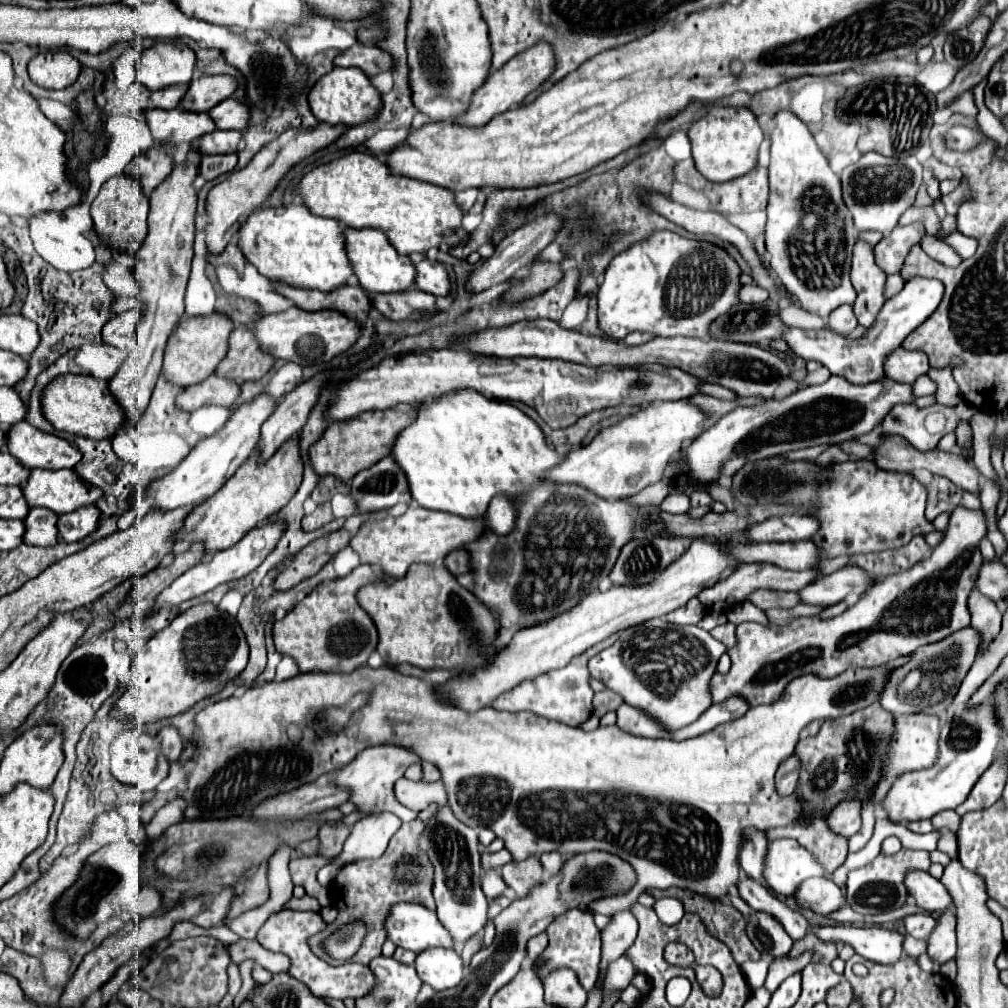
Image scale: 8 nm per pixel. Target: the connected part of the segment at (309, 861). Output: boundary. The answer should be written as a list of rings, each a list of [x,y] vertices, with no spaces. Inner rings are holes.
[[[297,857],[297,859],[291,859],[289,863],[289,871],[291,871],[291,877],[293,877],[293,883],[295,885],[301,885],[307,895],[315,897],[321,907],[327,907],[331,901],[329,901],[329,895],[327,895],[327,889],[321,887],[317,883],[317,871],[325,865],[329,865],[333,859],[329,857]]]

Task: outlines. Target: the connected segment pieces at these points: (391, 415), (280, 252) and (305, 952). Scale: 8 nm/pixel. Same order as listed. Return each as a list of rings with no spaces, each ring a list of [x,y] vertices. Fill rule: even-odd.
[[[383,409],[381,413],[361,413],[361,417],[355,417],[345,425],[331,423],[325,435],[309,449],[311,463],[319,475],[335,475],[341,481],[351,481],[359,471],[369,469],[369,465],[375,465],[389,455],[397,433],[401,433],[409,421],[413,421],[413,409]]]
[[[285,205],[281,209],[267,207],[253,213],[239,229],[237,247],[261,275],[291,287],[335,291],[353,275],[339,223],[313,215],[305,205]]]
[[[277,911],[259,929],[257,939],[265,949],[269,949],[273,953],[285,953],[291,959],[289,973],[293,977],[297,977],[301,983],[305,983],[313,995],[333,997],[333,999],[345,999],[345,997],[357,999],[357,997],[367,995],[375,985],[373,973],[369,967],[359,965],[359,963],[345,963],[341,967],[333,967],[311,953],[307,939],[311,935],[323,931],[323,929],[325,929],[325,921],[321,919],[319,913],[313,913],[313,911],[305,911],[305,913],[301,913],[301,911]]]

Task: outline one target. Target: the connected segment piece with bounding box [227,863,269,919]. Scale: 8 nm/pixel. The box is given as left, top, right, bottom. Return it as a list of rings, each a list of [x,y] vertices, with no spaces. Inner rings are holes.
[[[263,863],[261,867],[257,867],[255,875],[245,881],[243,885],[243,891],[239,897],[233,899],[231,903],[231,911],[229,911],[229,919],[241,915],[243,911],[249,911],[253,907],[259,907],[267,901],[269,897],[269,887],[267,887],[267,863]]]

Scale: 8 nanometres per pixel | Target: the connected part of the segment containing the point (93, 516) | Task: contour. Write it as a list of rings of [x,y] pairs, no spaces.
[[[89,505],[85,509],[77,509],[67,515],[59,515],[59,537],[67,543],[83,541],[87,535],[91,535],[99,527],[101,511],[95,505]]]

